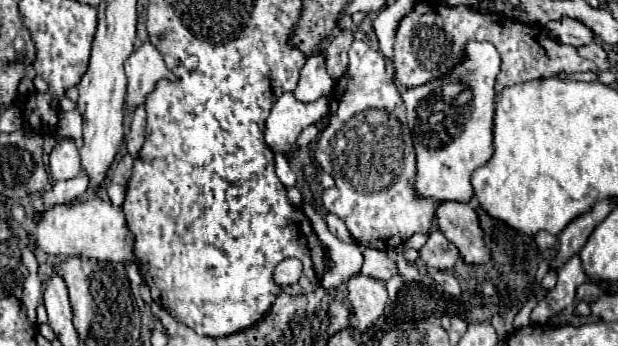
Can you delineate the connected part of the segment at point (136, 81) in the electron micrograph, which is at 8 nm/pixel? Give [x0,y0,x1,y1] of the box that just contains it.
[125,42,169,110]

